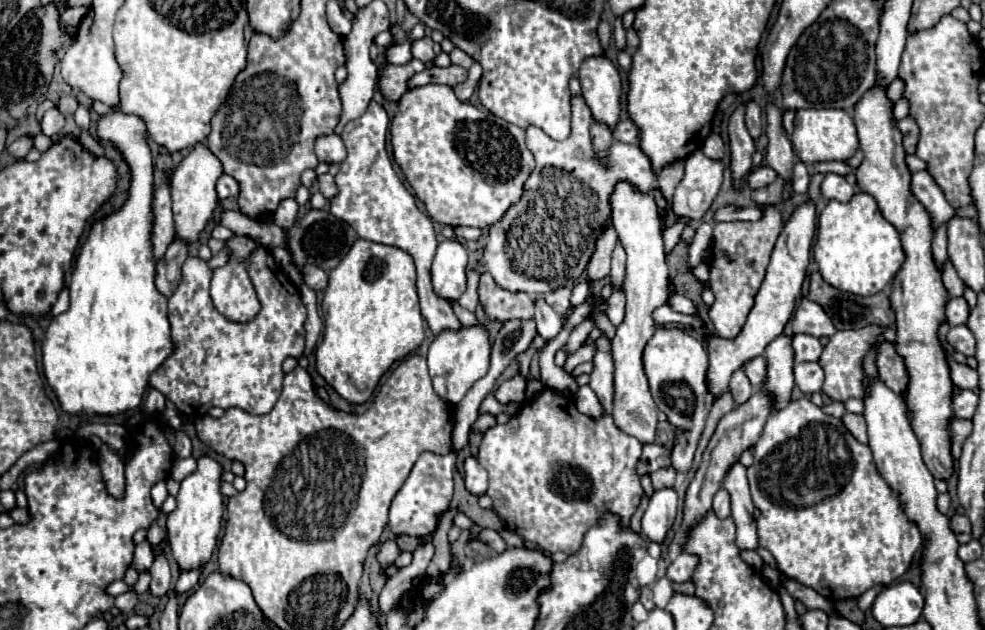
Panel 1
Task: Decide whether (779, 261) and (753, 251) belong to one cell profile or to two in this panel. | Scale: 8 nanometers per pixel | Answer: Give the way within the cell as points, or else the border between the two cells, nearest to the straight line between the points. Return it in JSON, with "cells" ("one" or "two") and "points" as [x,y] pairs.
{"cells":"two","points":[[740,332],[753,308],[756,294],[764,281],[771,253],[780,232],[784,229],[785,222]]}

